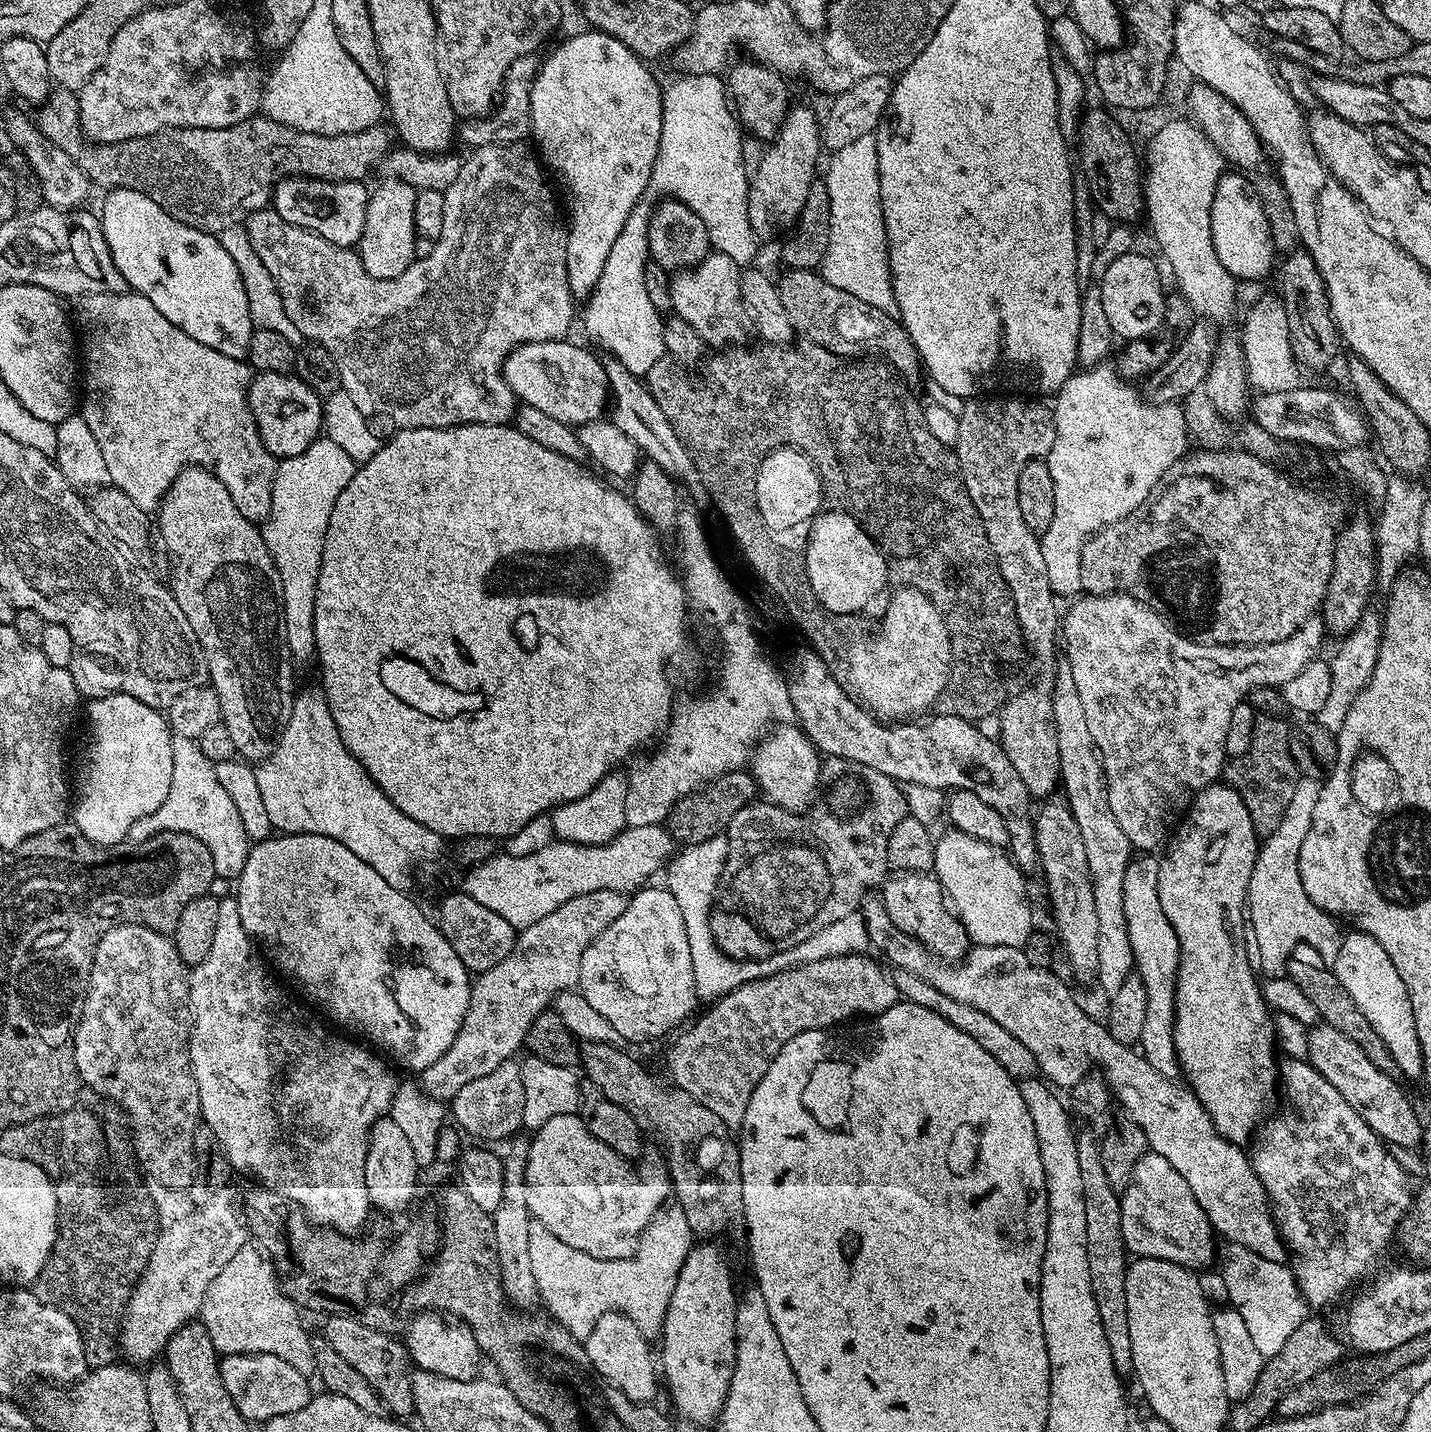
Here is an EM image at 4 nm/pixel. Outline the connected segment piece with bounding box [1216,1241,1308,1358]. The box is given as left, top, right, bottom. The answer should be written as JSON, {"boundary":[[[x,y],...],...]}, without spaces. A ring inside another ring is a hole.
{"boundary":[[[1232,1241],[1219,1243],[1216,1256],[1218,1264],[1220,1260],[1220,1274],[1228,1296],[1227,1303],[1242,1316],[1254,1346],[1265,1358],[1278,1354],[1282,1350],[1282,1346],[1289,1341],[1290,1334],[1308,1318],[1308,1312],[1306,1312],[1306,1310],[1308,1311],[1308,1303],[1297,1285],[1295,1271],[1289,1265],[1286,1267],[1286,1264],[1281,1261],[1262,1258],[1250,1251],[1248,1247],[1242,1246],[1241,1243]]]}

